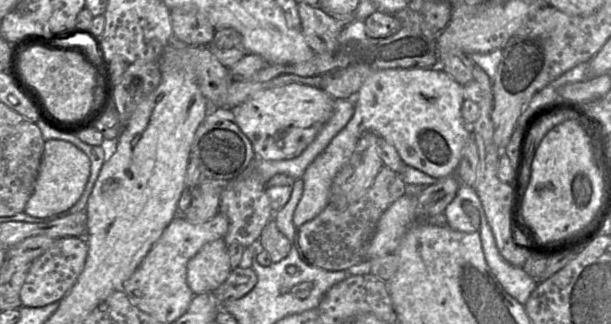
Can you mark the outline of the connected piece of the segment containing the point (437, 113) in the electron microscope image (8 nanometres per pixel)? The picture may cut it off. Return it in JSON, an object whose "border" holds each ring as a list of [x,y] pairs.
{"border":[[[440,66],[390,68],[370,74],[355,96],[354,113],[327,147],[308,165],[302,180],[301,199],[294,211],[296,228],[319,215],[329,202],[330,188],[337,173],[352,156],[361,135],[367,131],[384,138],[397,150],[404,164],[442,178],[456,172],[462,149],[471,135],[461,114],[463,87]]]}

